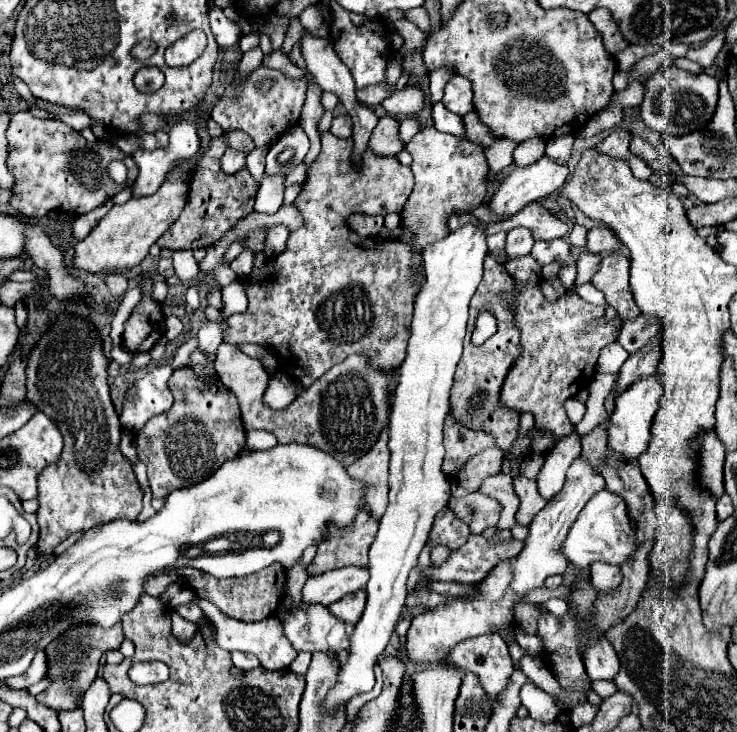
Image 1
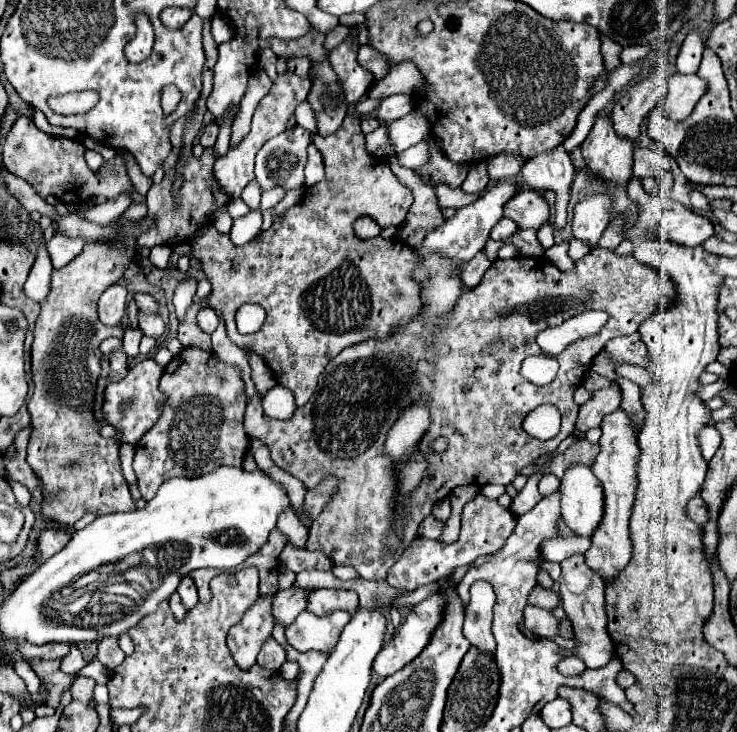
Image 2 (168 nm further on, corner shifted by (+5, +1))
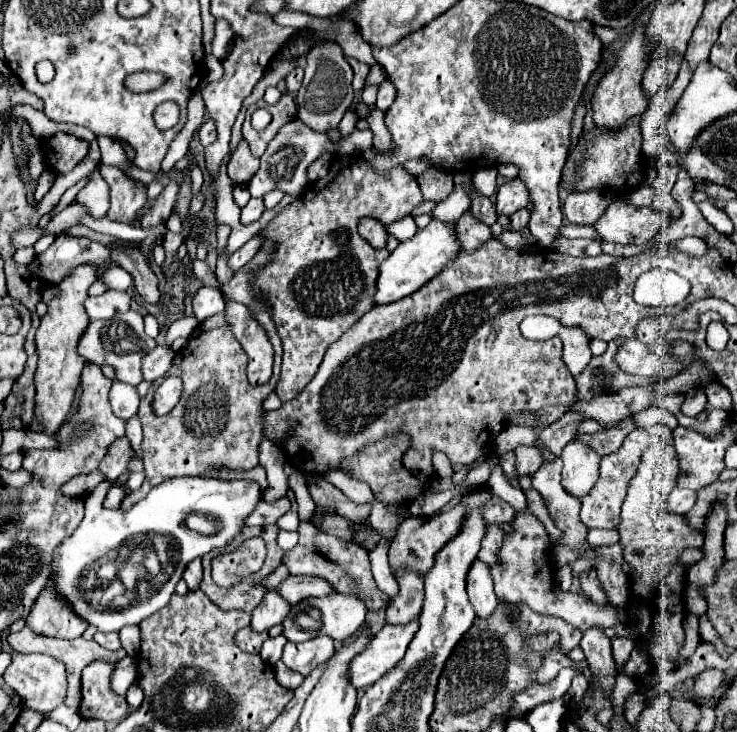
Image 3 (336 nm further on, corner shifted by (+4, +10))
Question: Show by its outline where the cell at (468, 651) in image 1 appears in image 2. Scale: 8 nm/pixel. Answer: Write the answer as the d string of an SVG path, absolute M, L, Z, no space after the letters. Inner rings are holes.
M477 581L471 585L471 599L465 613L465 625L463 635L469 639L471 645L475 645L481 653L493 653L495 651L495 639L491 635L491 615L495 605L495 593L493 587L485 581Z

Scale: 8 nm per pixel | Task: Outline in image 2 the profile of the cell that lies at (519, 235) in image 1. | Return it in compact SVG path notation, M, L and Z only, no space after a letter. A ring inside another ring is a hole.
M503 217L503 219L499 219L499 223L491 229L491 235L489 235L489 237L491 237L493 241L505 241L505 239L511 237L515 231L517 231L515 223L513 223L511 219L505 219L505 217Z

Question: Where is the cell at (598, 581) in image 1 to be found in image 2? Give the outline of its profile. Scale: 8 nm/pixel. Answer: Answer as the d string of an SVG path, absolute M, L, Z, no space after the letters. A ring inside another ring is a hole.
M623 409L613 411L607 415L601 423L601 451L593 463L593 473L599 477L603 485L603 495L605 495L605 515L603 515L603 525L595 529L593 543L589 551L585 553L587 565L605 575L605 573L617 573L623 571L629 559L633 557L633 543L631 543L631 533L629 533L629 517L633 509L633 499L635 499L635 487L637 487L637 475L635 475L635 465L637 465L637 455L639 455L639 445L637 445L637 435L633 429L633 423L629 415Z

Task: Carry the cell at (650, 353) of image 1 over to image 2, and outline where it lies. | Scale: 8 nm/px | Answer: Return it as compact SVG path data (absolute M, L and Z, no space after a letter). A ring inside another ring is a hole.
M617 383L609 389L593 393L593 399L581 405L579 409L579 417L575 421L575 435L585 435L591 427L599 427L603 417L615 411L619 403L621 403L621 389Z

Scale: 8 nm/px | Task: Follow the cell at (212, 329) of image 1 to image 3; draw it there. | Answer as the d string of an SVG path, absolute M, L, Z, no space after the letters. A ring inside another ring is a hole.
M200 288L192 300L192 306L194 306L194 316L202 322L208 316L220 314L224 310L224 300L220 298L220 294L216 294L216 290Z

